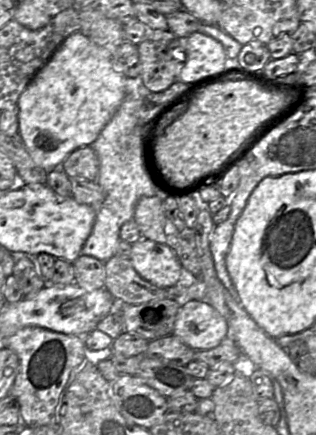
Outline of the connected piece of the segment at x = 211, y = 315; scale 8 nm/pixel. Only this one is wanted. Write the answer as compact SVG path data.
M191 300L180 307L173 335L194 351L211 350L228 338L228 325L209 303Z

